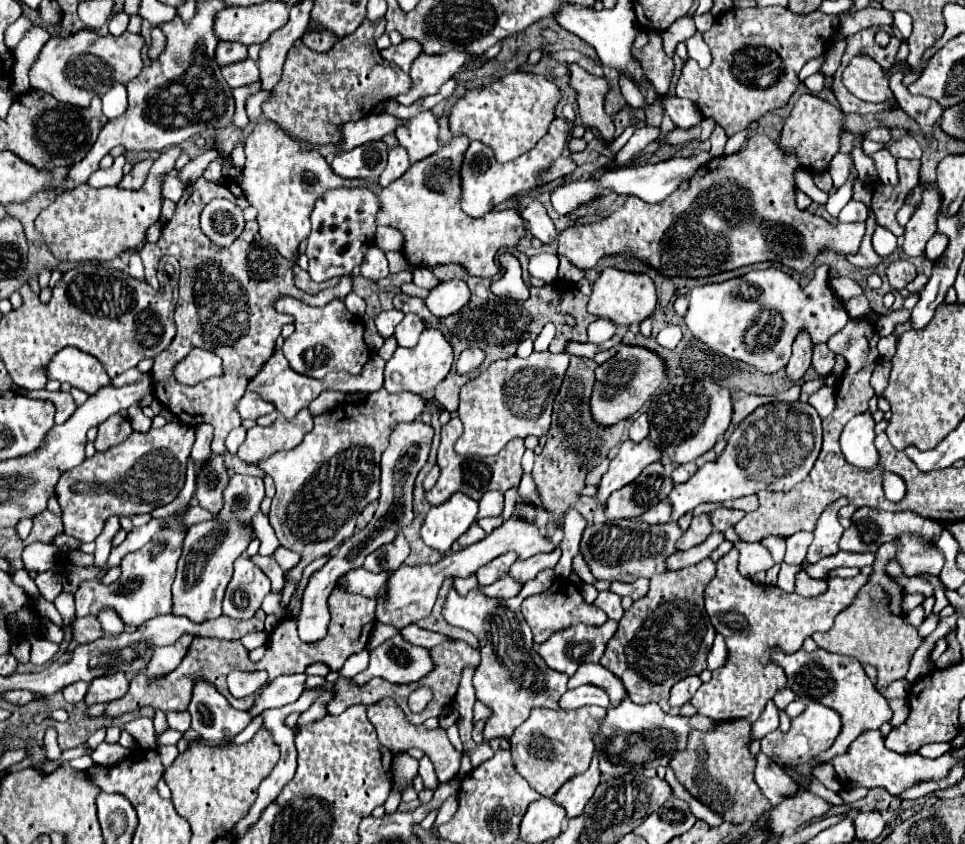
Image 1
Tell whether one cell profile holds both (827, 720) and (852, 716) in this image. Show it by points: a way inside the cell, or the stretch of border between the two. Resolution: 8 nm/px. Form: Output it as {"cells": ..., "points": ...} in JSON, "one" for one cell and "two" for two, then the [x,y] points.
{"cells":"two","points":[[806,703],[817,702],[821,705],[826,705],[828,708],[834,709],[839,713],[842,719],[841,733],[839,733],[833,745],[815,758]]}

